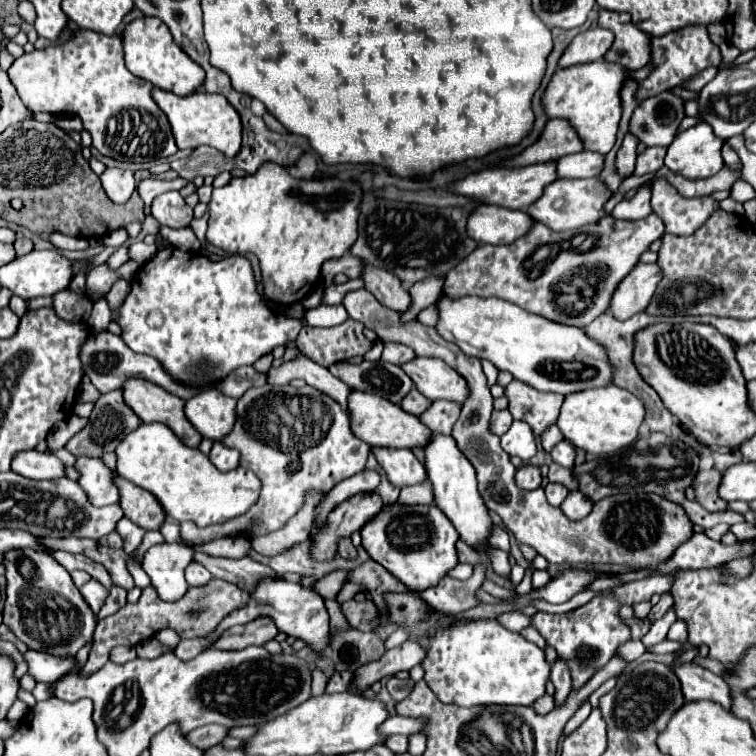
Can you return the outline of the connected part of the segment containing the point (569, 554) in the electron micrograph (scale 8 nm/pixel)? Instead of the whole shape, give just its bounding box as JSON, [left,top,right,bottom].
[343,289,693,571]

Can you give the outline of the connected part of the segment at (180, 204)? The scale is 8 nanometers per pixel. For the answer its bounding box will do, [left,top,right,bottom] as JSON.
[151,191,193,229]

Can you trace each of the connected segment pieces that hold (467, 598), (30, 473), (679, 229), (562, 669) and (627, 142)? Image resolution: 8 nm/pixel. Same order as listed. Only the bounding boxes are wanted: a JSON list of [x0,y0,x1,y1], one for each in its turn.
[[421,563,485,615],[11,449,65,479],[651,179,719,235],[551,659,571,707],[615,133,637,179]]

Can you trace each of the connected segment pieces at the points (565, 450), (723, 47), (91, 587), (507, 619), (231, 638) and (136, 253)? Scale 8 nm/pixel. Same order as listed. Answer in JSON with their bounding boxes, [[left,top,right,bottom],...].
[[551,441,575,467],[719,41,741,64],[81,579,109,613],[497,611,531,631],[211,617,279,649],[129,241,155,265]]

